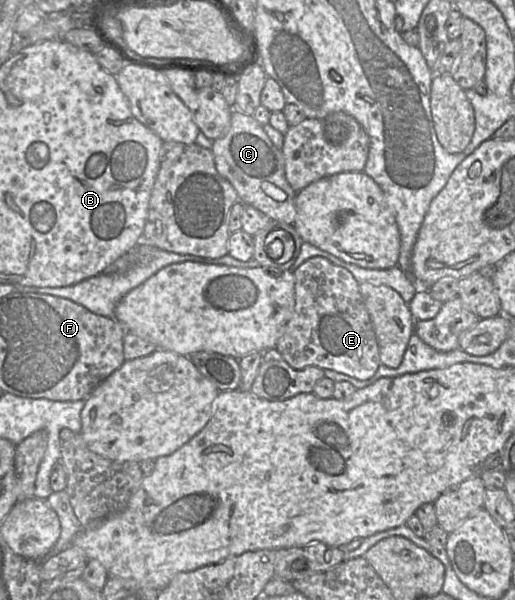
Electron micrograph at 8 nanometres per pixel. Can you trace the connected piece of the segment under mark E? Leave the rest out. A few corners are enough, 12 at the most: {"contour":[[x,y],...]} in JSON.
{"contour":[[321,256],[293,272],[275,349],[358,380],[381,360],[360,283]]}

